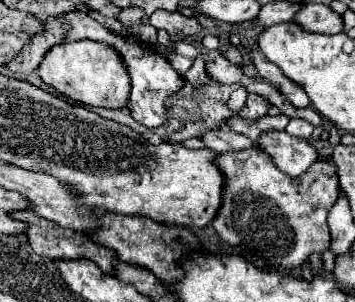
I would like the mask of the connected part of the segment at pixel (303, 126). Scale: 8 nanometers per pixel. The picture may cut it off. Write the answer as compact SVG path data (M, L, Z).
M298 117L290 119L290 123L286 125L286 133L294 135L294 137L300 137L300 139L308 139L312 135L312 131L314 131L314 127L308 121L298 119Z

